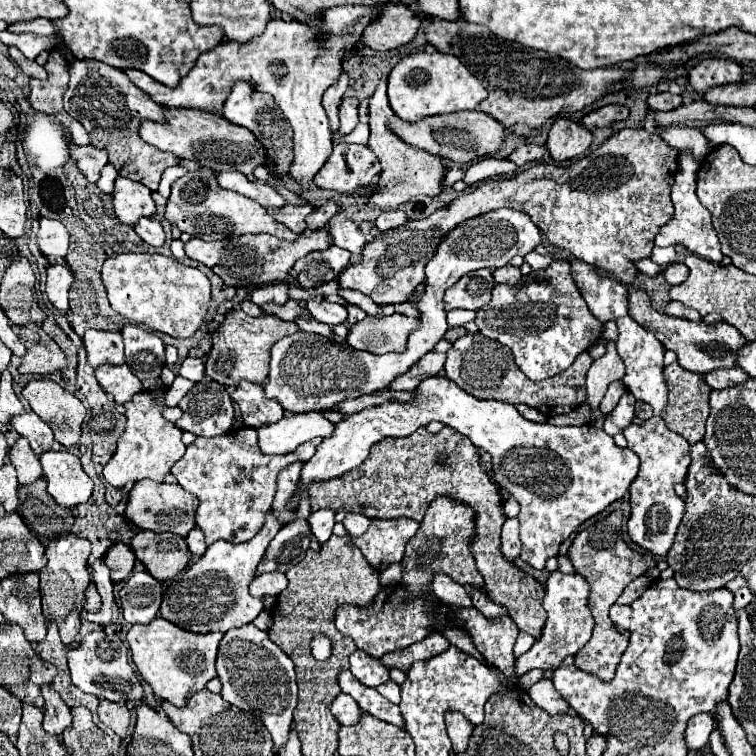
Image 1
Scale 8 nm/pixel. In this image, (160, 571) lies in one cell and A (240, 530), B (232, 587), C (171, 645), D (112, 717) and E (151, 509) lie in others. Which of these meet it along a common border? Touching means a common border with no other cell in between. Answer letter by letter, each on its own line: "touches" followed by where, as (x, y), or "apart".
A: apart
B: touches (177, 574)
C: apart
D: apart
E: touches (164, 532)

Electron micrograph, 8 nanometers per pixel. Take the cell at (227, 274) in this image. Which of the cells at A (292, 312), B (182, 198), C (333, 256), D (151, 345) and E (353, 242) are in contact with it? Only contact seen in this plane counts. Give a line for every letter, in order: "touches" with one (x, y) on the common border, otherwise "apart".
A: apart
B: touches (246, 234)
C: touches (308, 254)
D: apart
E: touches (330, 235)

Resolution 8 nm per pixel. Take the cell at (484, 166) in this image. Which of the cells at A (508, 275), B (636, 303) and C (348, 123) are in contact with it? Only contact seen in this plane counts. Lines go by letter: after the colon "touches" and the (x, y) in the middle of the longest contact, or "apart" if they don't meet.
A: apart
B: apart
C: apart

